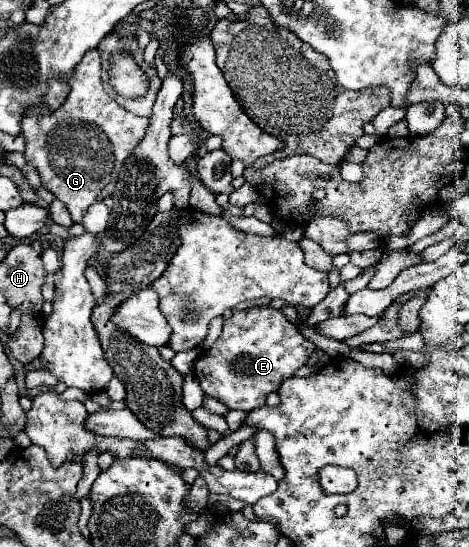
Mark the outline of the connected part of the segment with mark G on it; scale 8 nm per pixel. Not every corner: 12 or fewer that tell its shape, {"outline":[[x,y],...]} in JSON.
{"outline":[[98,49],[58,111],[22,119],[24,159],[72,219],[150,119],[110,99]]}

